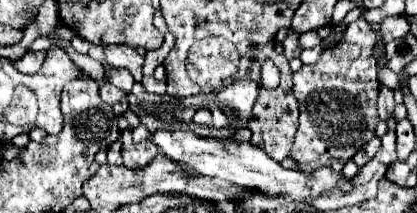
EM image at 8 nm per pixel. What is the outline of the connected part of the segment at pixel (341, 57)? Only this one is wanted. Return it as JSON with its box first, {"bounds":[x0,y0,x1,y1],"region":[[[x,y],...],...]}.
{"bounds":[290,20,380,172],"region":[[[358,20],[346,28],[346,36],[338,44],[322,52],[316,64],[302,66],[298,72],[294,72],[294,94],[300,104],[300,126],[290,156],[300,164],[302,172],[314,172],[322,166],[342,170],[344,164],[362,148],[362,144],[374,138],[374,130],[378,124],[376,98],[380,86],[376,80],[376,62],[372,58],[374,44],[376,36],[370,32],[370,26],[366,24],[366,20]]]}

